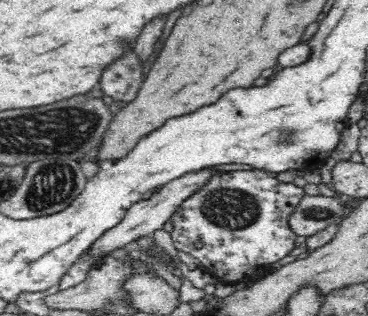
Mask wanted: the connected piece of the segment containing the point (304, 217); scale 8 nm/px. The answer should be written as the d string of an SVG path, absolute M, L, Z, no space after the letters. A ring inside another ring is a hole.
M305 194L288 217L287 223L297 236L308 238L328 225L341 222L346 217L345 209L338 198Z

